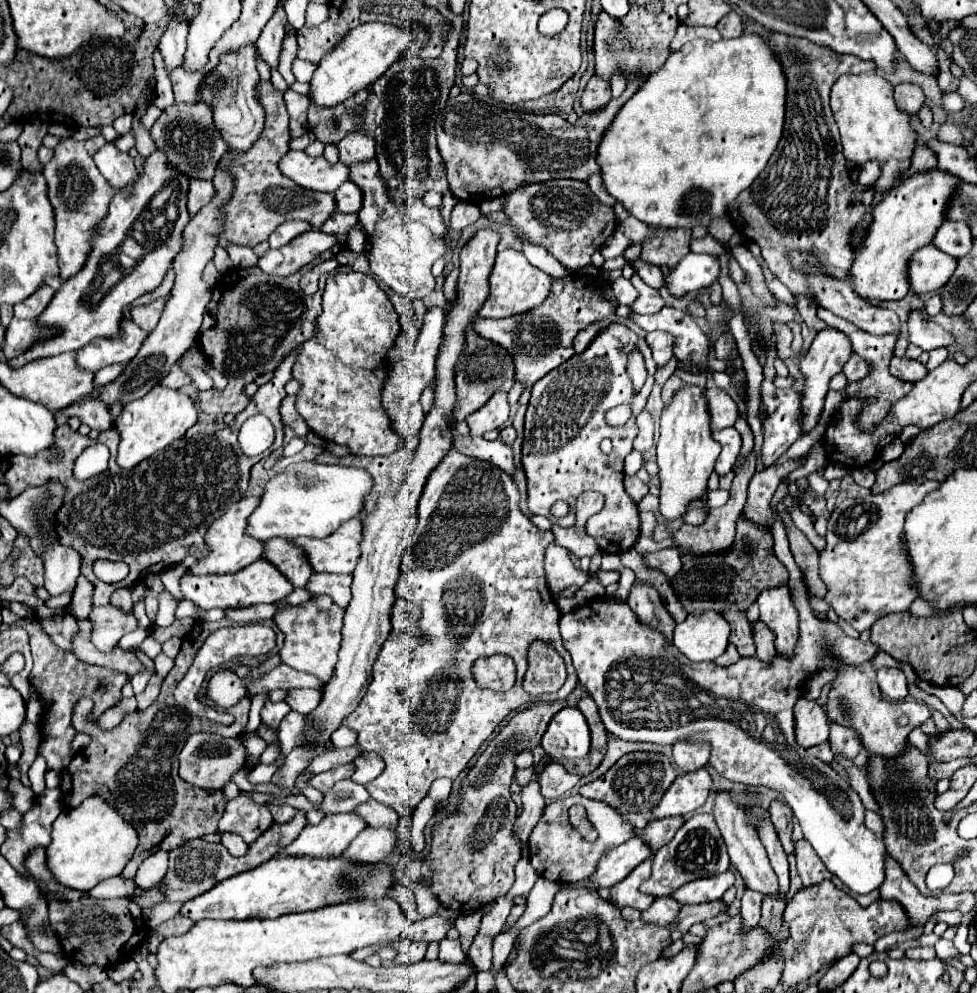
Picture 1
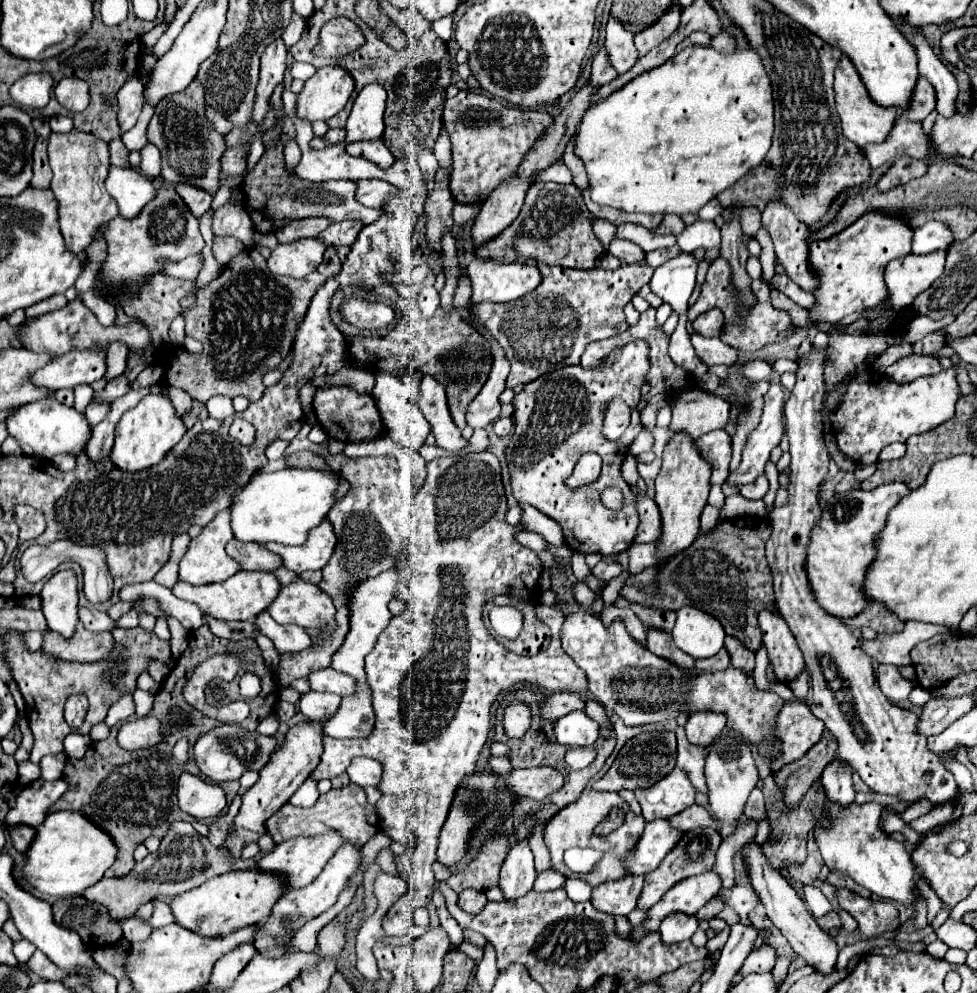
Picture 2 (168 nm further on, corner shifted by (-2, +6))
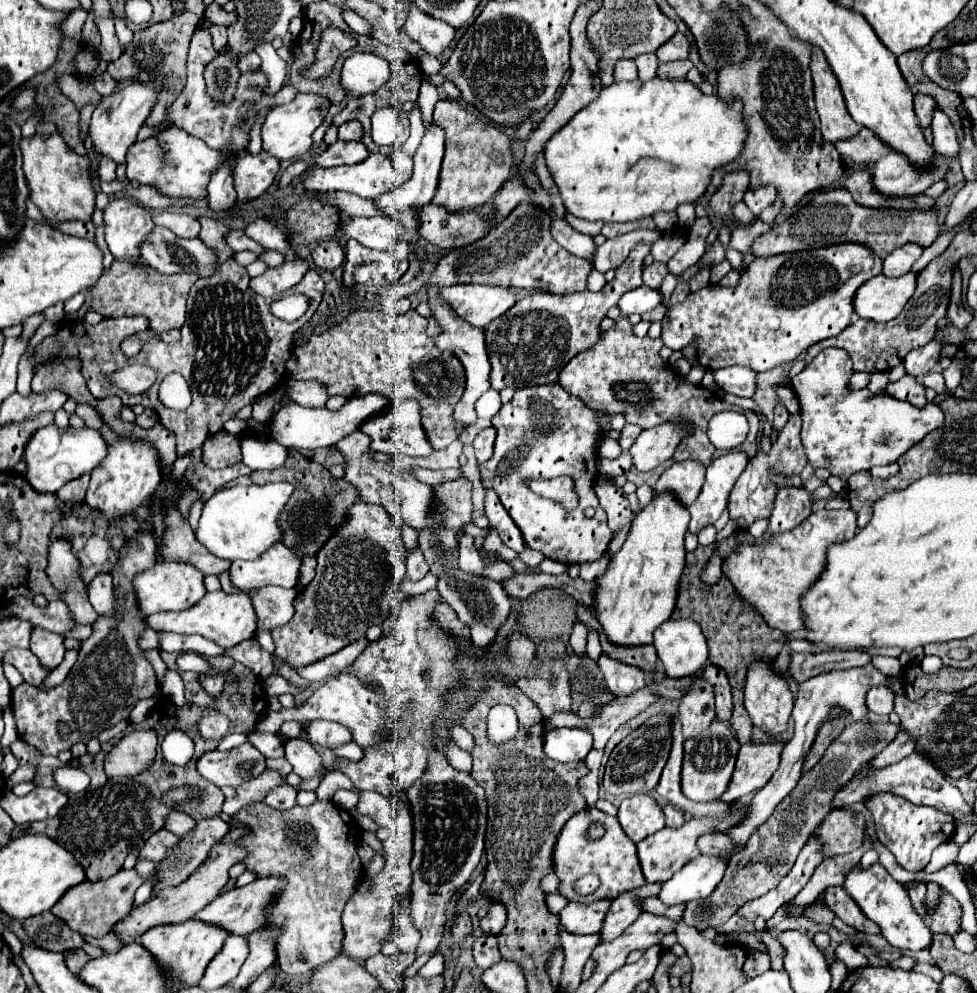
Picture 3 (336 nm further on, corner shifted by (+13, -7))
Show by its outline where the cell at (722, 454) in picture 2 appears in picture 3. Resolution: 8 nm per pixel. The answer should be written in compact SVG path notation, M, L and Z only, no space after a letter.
M699 461L673 463L659 477L655 485L655 495L671 493L681 505L691 505L701 491L701 481L705 479L705 467Z

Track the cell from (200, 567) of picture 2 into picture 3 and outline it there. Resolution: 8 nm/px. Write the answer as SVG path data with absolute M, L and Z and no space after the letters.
M165 563L153 565L151 569L137 573L131 585L133 585L135 599L137 599L137 605L139 605L143 619L147 619L149 615L159 613L159 611L189 609L205 595L203 575L197 573L197 569L193 569L193 565L165 565Z

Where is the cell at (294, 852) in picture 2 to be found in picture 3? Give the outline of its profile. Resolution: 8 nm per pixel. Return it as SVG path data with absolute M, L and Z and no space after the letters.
M269 877L269 879L255 879L253 883L249 883L241 889L223 891L219 897L215 897L211 903L207 903L201 911L197 911L193 915L193 919L221 927L229 935L249 935L251 931L261 929L265 925L267 907L273 901L273 897L277 895L277 889L281 889L281 885L285 885L285 881L281 881L279 877Z

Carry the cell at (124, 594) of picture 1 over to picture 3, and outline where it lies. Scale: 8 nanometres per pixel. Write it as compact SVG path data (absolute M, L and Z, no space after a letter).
M76 624L72 631L63 635L64 638L75 638L84 641L87 639L93 632L92 625L81 625Z

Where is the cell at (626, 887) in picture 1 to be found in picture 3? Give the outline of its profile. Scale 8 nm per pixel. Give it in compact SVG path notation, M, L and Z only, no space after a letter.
M599 899L595 903L569 903L559 913L559 923L567 933L573 935L593 935L601 929L601 921L609 911L609 901Z

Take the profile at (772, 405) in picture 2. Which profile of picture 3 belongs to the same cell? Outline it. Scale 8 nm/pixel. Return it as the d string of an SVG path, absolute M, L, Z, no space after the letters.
M727 453L721 455L713 465L707 467L705 483L701 487L699 497L693 505L687 507L691 513L689 533L699 533L703 527L713 525L721 513L725 511L725 501L729 497L729 489L733 489L737 477L743 473L749 457L745 453Z

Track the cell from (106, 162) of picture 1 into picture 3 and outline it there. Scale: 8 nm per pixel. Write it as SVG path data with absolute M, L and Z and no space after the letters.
M117 199L109 201L103 219L105 241L111 255L115 259L141 257L141 245L155 227L149 209L127 199Z

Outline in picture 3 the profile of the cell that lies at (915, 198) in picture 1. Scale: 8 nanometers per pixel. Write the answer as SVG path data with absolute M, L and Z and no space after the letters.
M831 245L831 247L823 247L823 249L807 249L807 251L795 251L795 253L787 253L787 255L775 255L775 257L755 257L747 267L745 271L741 273L741 279L735 287L721 287L721 285L707 285L705 289L701 291L695 291L695 293L689 293L687 299L679 305L673 305L669 309L669 325L661 331L661 339L663 339L663 345L667 345L669 349L685 349L687 345L695 345L697 349L697 357L701 359L701 365L705 369L723 369L723 367L729 367L729 365L745 365L745 367L751 367L753 371L771 371L775 369L777 365L781 363L787 363L787 361L795 361L801 353L805 353L811 345L823 341L823 339L829 339L829 337L835 337L839 335L847 325L849 325L849 319L853 315L853 293L865 283L869 281L871 277L879 275L881 273L881 265L883 261L875 255L875 253L869 253L869 249L865 249L863 245Z

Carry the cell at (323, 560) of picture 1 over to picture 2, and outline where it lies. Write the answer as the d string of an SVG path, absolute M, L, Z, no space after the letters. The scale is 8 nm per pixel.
M324 520L324 524L314 528L310 532L308 540L300 546L286 546L286 544L270 542L270 544L266 544L266 548L276 552L278 556L282 556L284 568L300 574L304 570L322 570L328 564L330 556L334 554L336 542L338 540L336 540L330 520Z

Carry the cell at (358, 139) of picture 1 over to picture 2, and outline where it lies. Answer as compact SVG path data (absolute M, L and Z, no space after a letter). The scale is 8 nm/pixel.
M380 84L364 86L352 106L346 122L346 144L362 140L378 140L384 134L382 108L386 106L386 92Z

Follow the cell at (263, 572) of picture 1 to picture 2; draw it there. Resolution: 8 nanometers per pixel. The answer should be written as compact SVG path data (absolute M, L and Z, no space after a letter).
M240 570L224 582L212 582L212 584L202 584L202 586L194 586L194 584L186 584L186 582L178 580L174 584L172 592L176 598L194 602L200 610L204 610L220 620L252 620L256 614L260 614L262 610L266 610L270 606L270 602L280 594L280 588L282 588L282 584L272 572Z

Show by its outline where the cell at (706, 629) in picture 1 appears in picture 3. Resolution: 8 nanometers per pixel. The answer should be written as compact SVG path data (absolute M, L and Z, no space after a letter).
M667 619L655 631L657 655L663 671L671 679L699 673L707 663L709 649L699 625L691 619Z

